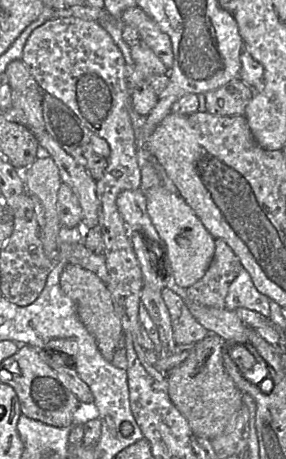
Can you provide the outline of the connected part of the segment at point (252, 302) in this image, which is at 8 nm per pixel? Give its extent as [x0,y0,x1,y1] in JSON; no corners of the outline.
[224,268,270,318]

